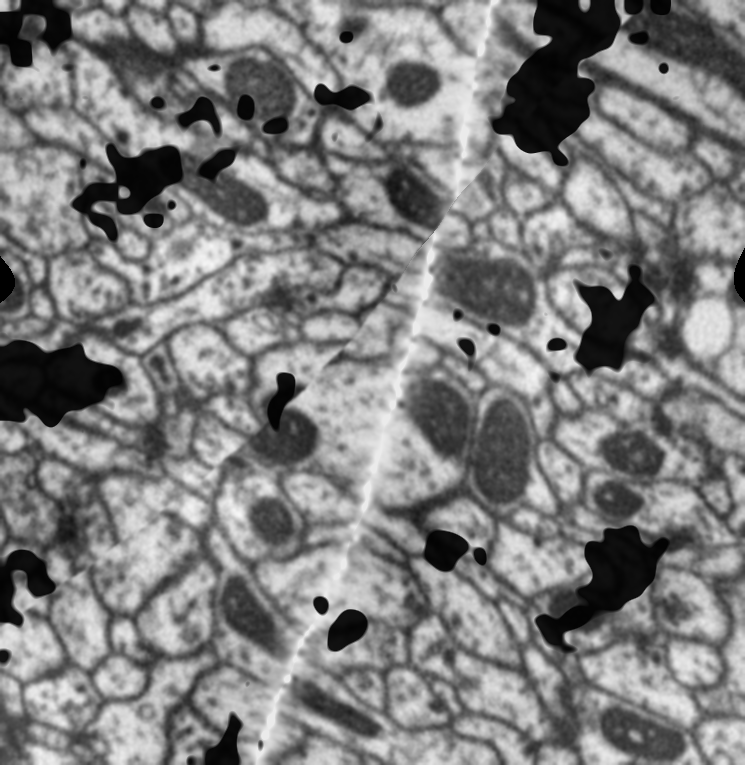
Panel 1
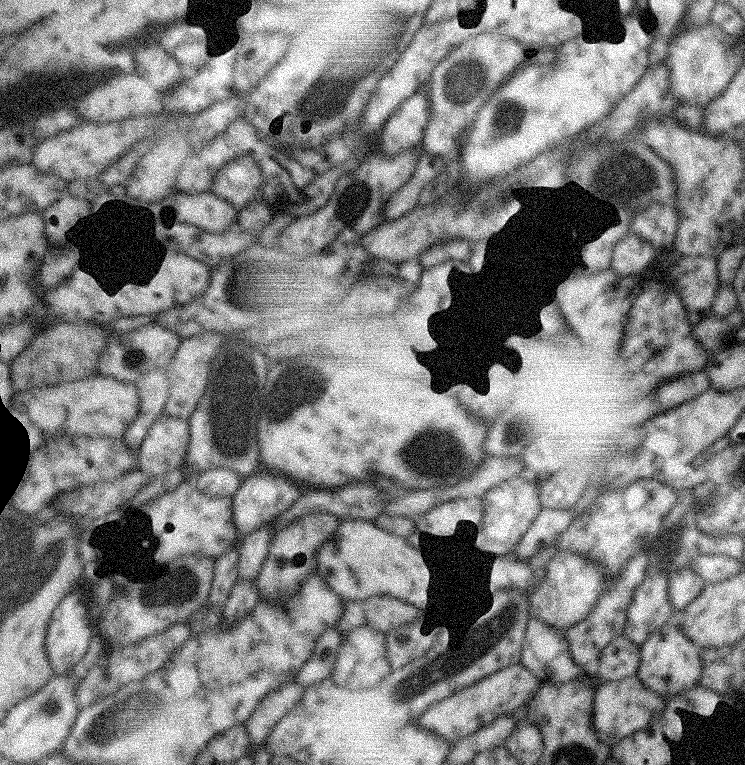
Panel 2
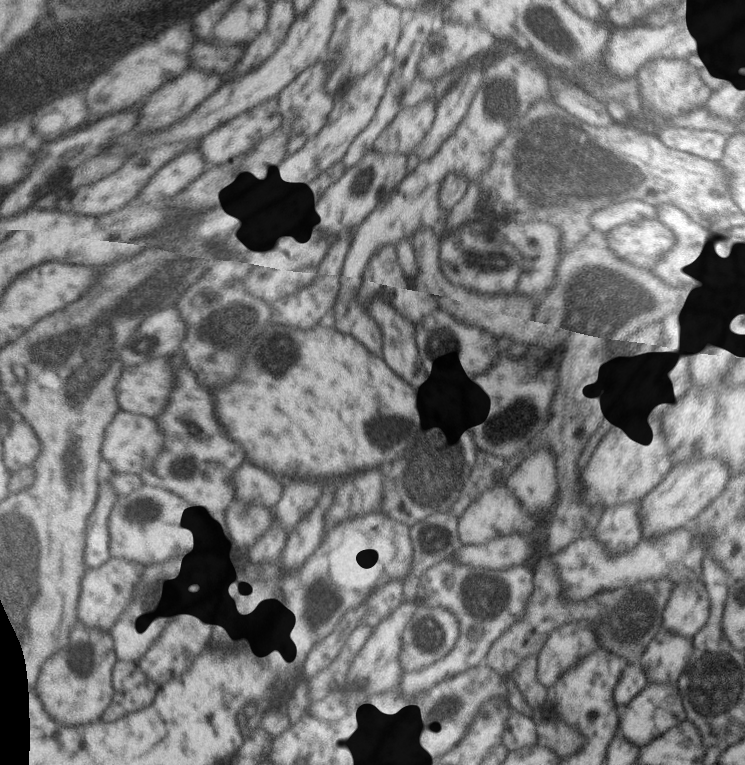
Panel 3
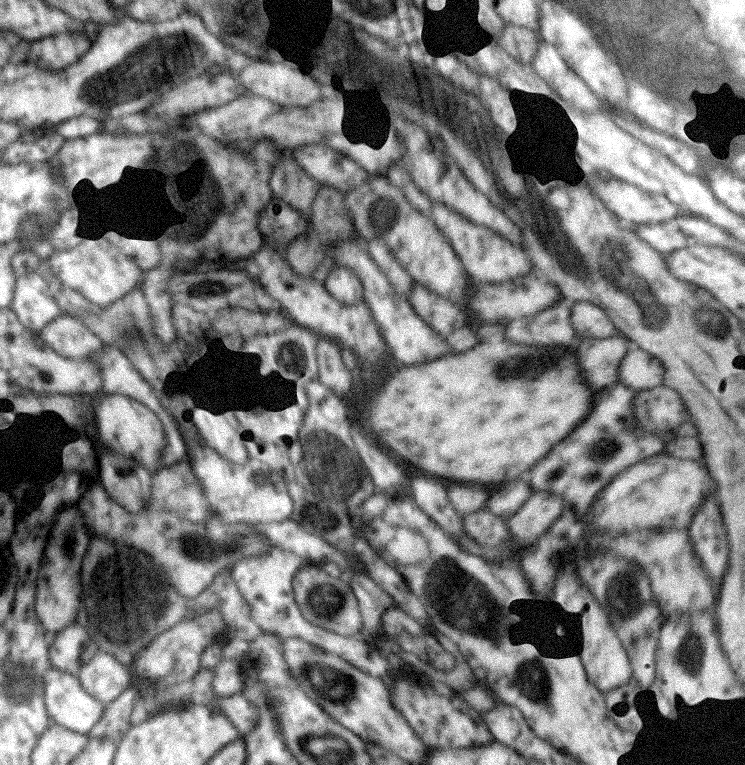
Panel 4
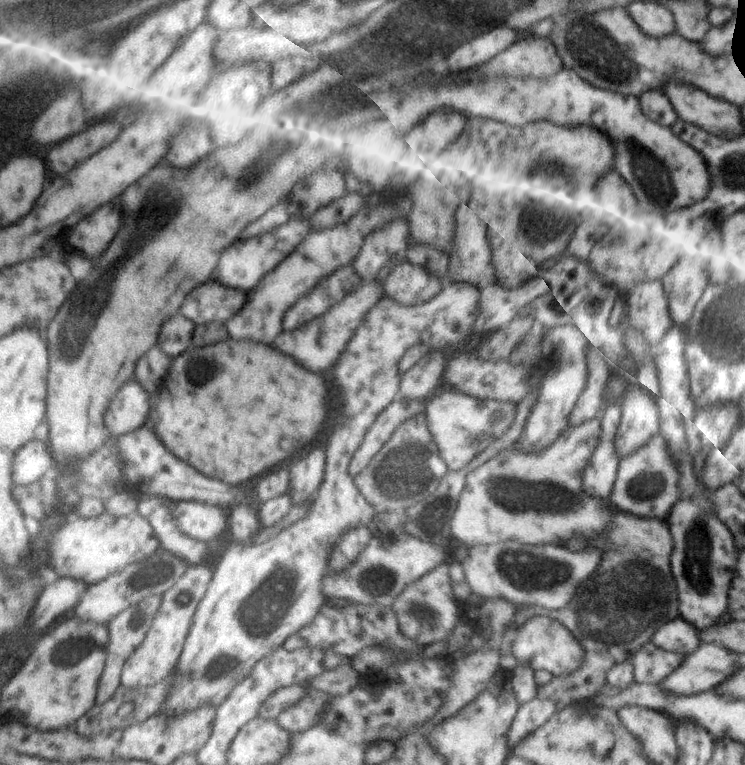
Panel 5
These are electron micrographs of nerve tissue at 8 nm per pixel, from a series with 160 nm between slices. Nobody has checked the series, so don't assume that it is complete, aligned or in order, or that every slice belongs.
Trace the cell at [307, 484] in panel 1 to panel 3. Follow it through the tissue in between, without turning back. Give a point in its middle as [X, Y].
[497, 513]

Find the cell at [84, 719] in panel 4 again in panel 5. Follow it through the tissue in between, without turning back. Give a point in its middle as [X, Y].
[702, 671]

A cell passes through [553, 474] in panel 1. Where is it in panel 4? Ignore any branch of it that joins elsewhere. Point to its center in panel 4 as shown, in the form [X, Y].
[658, 410]

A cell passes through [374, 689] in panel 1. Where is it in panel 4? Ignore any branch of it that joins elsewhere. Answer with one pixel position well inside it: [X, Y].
[325, 602]

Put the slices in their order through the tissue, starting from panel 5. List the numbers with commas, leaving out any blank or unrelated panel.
5, 4, 3, 2, 1

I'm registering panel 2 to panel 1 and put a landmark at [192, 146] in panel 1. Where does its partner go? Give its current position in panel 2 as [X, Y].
[555, 136]

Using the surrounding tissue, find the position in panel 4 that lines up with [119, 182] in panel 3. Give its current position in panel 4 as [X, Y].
[601, 183]

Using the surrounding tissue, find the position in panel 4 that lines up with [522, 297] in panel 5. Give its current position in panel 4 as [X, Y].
[237, 281]

